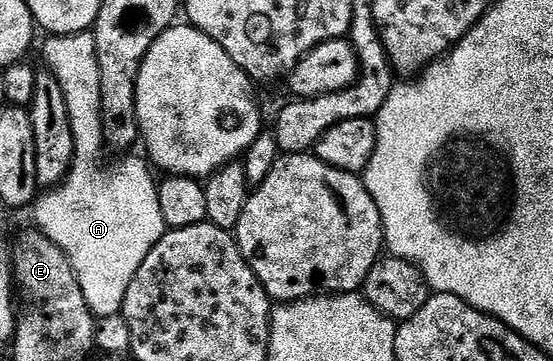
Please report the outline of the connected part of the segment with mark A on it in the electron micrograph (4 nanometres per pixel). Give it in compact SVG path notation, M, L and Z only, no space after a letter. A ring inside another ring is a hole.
M91 33L78 35L56 35L47 39L46 66L57 77L61 89L65 93L65 105L69 109L69 121L73 129L75 142L75 158L72 159L67 180L60 191L51 189L47 195L34 204L34 226L45 232L71 260L77 281L81 285L81 293L85 293L85 301L91 314L99 319L122 312L125 293L129 293L129 285L133 277L141 269L145 257L167 234L169 228L161 213L159 200L159 183L151 176L152 168L146 158L138 159L131 155L120 167L106 171L99 158L103 155L103 139L105 140L105 124L103 121L103 102L101 101L101 69L97 65L97 45Z

